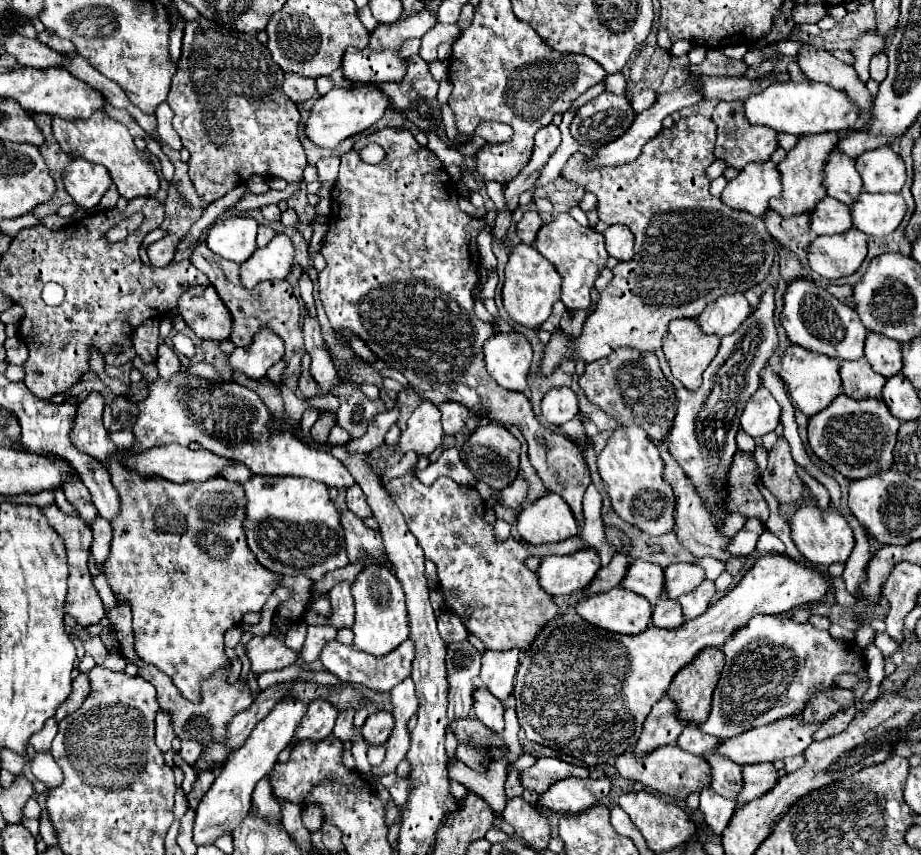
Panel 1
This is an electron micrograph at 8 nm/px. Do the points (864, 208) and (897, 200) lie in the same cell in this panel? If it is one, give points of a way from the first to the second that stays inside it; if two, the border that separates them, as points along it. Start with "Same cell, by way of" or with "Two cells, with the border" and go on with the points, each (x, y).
Same cell, by way of (880, 200)

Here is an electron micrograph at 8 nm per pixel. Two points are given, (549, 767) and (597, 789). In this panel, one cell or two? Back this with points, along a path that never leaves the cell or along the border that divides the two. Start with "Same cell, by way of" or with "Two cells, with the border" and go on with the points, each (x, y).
Two cells, with the border (539, 795), (545, 792), (545, 790), (548, 790), (555, 782), (558, 782), (559, 780), (564, 780), (565, 778), (570, 777), (589, 777)

